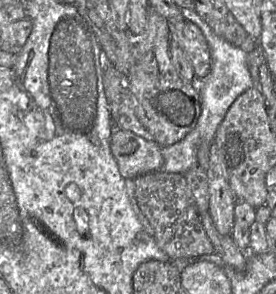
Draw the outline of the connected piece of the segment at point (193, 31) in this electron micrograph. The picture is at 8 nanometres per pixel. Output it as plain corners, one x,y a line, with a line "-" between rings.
184,19
170,25
170,39
186,53
198,78
205,78
211,71
211,54
201,29

